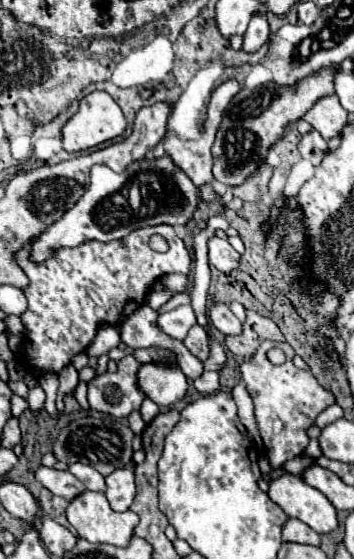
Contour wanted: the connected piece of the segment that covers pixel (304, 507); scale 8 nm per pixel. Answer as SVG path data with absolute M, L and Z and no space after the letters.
M282 474L268 482L268 496L290 518L302 520L318 534L326 534L338 526L336 508L316 488L308 486L300 476Z

